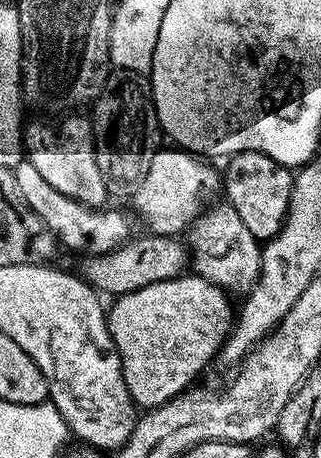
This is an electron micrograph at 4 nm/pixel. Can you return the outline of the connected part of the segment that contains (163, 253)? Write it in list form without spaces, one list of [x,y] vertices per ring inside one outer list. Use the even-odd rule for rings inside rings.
[[[136,235],[134,238],[100,256],[87,256],[84,259],[82,279],[96,292],[118,298],[133,290],[141,290],[153,282],[165,282],[184,275],[189,268],[189,249],[179,236]]]

